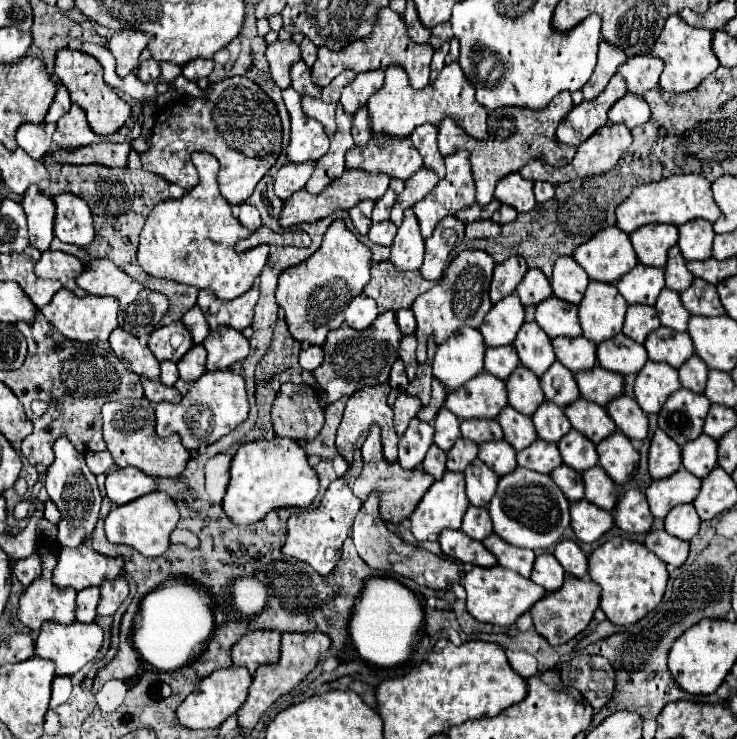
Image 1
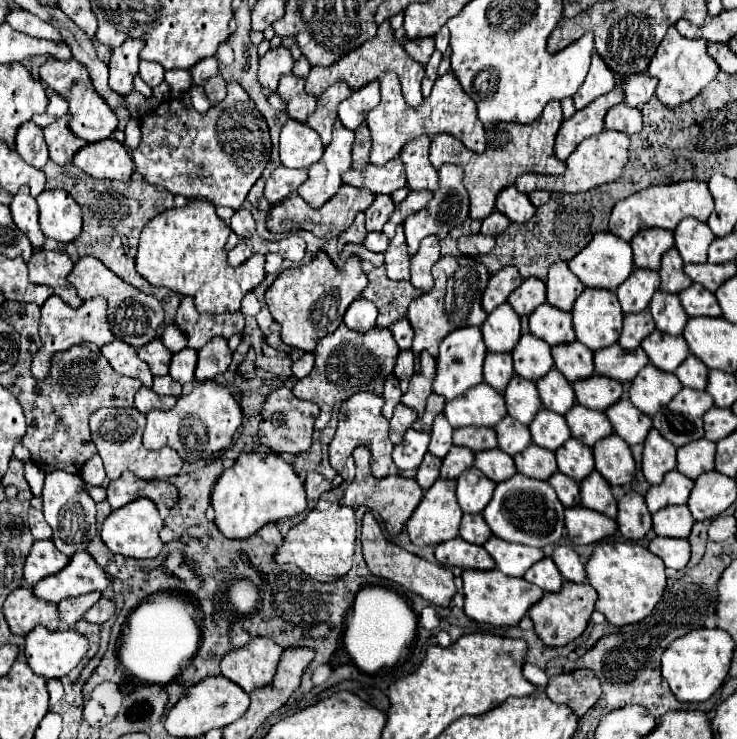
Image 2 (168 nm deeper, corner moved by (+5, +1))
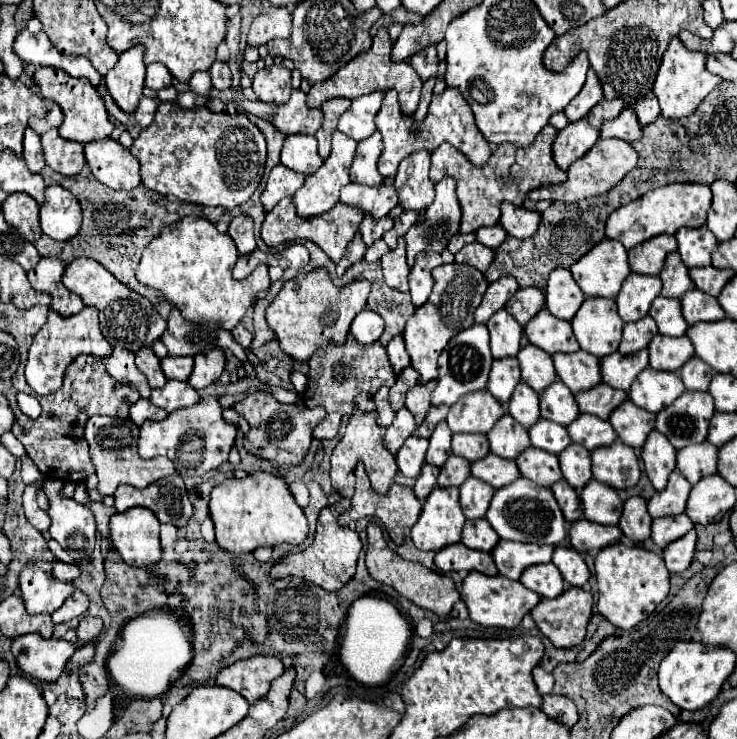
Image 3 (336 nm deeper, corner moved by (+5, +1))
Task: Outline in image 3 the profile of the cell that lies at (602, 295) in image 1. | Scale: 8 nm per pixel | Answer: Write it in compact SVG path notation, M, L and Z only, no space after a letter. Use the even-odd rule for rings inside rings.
M585 298L585 302L577 310L577 314L573 316L571 324L573 324L573 332L575 332L575 338L581 346L581 350L587 350L593 356L601 358L601 356L613 354L617 350L625 322L617 314L617 304L613 298Z

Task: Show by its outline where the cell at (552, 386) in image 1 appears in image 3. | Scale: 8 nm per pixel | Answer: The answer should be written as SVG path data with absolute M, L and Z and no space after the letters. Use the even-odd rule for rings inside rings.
M559 380L541 392L541 416L561 426L569 426L579 416L573 392Z

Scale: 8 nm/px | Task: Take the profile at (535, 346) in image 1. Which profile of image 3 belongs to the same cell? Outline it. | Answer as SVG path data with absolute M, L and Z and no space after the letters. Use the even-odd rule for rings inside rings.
M527 344L519 350L517 354L519 366L521 366L521 376L523 380L535 390L535 392L543 392L549 384L553 384L557 380L555 368L553 368L553 360L551 354L547 354L545 350Z

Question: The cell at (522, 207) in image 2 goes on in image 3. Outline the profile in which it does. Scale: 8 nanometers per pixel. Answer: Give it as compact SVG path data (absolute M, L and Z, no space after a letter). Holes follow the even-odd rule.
M511 202L501 204L501 218L499 222L503 224L505 232L515 236L515 238L529 238L535 234L539 226L541 214L535 210L527 210L523 206L513 206Z

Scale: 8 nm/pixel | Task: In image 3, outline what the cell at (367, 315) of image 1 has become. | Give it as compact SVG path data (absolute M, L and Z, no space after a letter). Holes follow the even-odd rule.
M361 310L361 314L357 314L357 318L351 324L351 336L361 342L361 344L371 344L375 340L379 340L381 332L383 332L383 318L377 316L373 310Z

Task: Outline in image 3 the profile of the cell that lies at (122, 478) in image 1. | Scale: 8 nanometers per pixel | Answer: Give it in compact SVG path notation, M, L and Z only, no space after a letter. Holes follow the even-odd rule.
M179 474L165 476L149 484L145 490L121 484L113 496L117 512L125 512L133 506L145 506L155 512L159 522L169 522L177 528L183 528L193 514L193 506L187 498L187 488Z

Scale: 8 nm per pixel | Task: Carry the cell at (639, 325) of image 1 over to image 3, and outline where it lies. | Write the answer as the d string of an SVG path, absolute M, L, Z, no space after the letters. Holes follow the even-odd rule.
M645 316L635 322L627 322L623 328L623 340L619 344L621 354L633 354L637 350L647 348L647 344L653 340L657 334L655 320L651 316Z

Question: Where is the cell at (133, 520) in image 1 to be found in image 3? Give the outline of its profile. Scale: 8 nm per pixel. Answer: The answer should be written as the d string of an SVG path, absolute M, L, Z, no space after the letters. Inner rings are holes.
M127 510L125 514L115 512L109 522L113 548L121 554L121 558L129 566L147 566L161 560L161 544L159 544L159 522L149 514L149 510Z

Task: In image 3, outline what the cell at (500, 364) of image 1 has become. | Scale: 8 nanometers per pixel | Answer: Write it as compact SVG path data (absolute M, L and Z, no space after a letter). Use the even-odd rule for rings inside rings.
M501 358L501 360L495 360L491 366L487 390L499 402L507 402L519 380L521 380L521 374L519 374L517 358Z

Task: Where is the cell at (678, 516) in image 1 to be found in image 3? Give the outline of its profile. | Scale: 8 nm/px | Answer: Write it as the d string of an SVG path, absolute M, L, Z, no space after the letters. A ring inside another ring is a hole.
M687 514L679 516L665 516L665 518L655 518L653 520L653 530L651 538L659 548L665 548L669 542L685 536L693 528L693 522Z

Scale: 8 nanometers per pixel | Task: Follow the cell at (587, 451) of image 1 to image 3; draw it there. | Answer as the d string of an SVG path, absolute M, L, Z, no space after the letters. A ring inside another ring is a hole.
M575 442L569 444L559 454L559 464L563 478L577 490L581 490L591 480L591 452L585 446L577 446Z

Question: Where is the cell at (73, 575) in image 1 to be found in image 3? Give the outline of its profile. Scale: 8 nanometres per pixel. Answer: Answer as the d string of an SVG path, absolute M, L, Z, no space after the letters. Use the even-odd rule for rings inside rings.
M25 566L19 576L19 590L29 614L51 614L61 608L69 594L73 594L77 588L73 582L55 580L51 574L43 572L37 566Z

